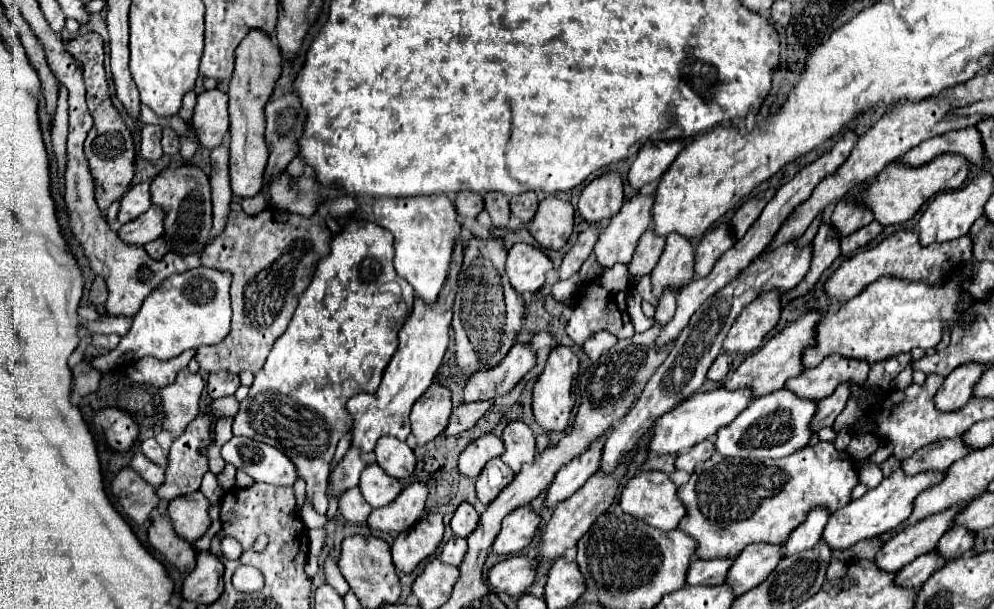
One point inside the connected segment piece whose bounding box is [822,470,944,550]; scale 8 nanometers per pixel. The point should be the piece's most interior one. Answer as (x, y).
(886, 507)

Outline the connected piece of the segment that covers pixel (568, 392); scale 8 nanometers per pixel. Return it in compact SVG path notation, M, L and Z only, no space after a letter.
M556 346L552 348L546 366L542 374L538 376L534 390L532 390L532 410L534 410L534 420L544 428L544 430L556 430L562 432L568 426L570 412L574 406L572 398L572 384L574 378L578 376L578 356L572 352L568 346Z

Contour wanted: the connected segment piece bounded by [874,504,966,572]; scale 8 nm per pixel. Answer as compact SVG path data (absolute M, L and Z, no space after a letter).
M960 504L956 508L950 508L948 512L934 514L926 518L924 522L904 528L896 538L888 540L876 554L874 564L882 572L898 572L904 564L912 562L920 554L928 554L936 548L940 536L950 528L952 516L964 508L966 504Z

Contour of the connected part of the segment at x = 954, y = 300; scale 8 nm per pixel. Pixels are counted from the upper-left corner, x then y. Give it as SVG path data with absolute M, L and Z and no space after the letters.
M954 272L948 280L936 288L916 282L904 282L894 278L880 278L864 288L852 300L840 304L836 310L828 310L814 330L814 344L802 352L804 370L814 368L830 354L840 354L850 360L866 360L868 364L910 352L912 348L934 348L942 338L942 326L952 328L960 322L954 308L960 302L962 272Z

